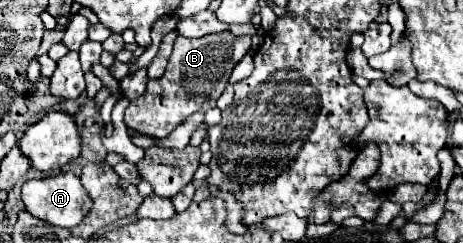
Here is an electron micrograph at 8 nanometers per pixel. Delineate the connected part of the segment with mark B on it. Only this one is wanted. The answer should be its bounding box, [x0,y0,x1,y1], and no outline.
[124,32,250,138]

